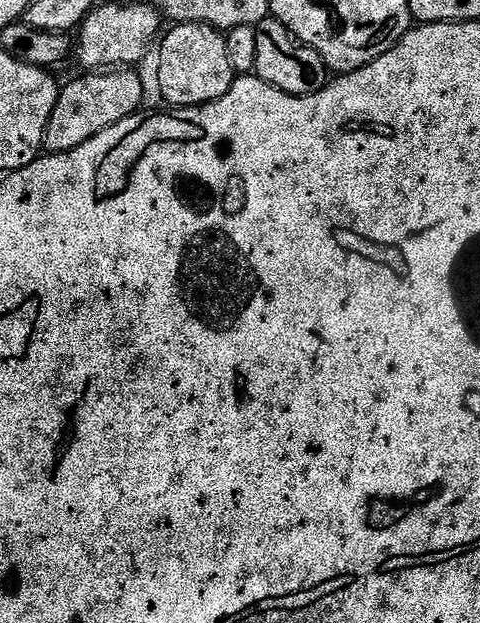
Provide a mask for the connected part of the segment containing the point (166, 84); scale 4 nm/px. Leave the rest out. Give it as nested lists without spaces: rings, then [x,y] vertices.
[[[179,23],[170,28],[173,29],[160,37],[161,57],[157,60],[157,84],[161,87],[162,98],[169,103],[166,105],[180,110],[223,98],[223,94],[231,90],[235,73],[227,59],[227,42],[222,29],[212,28],[210,24]]]

